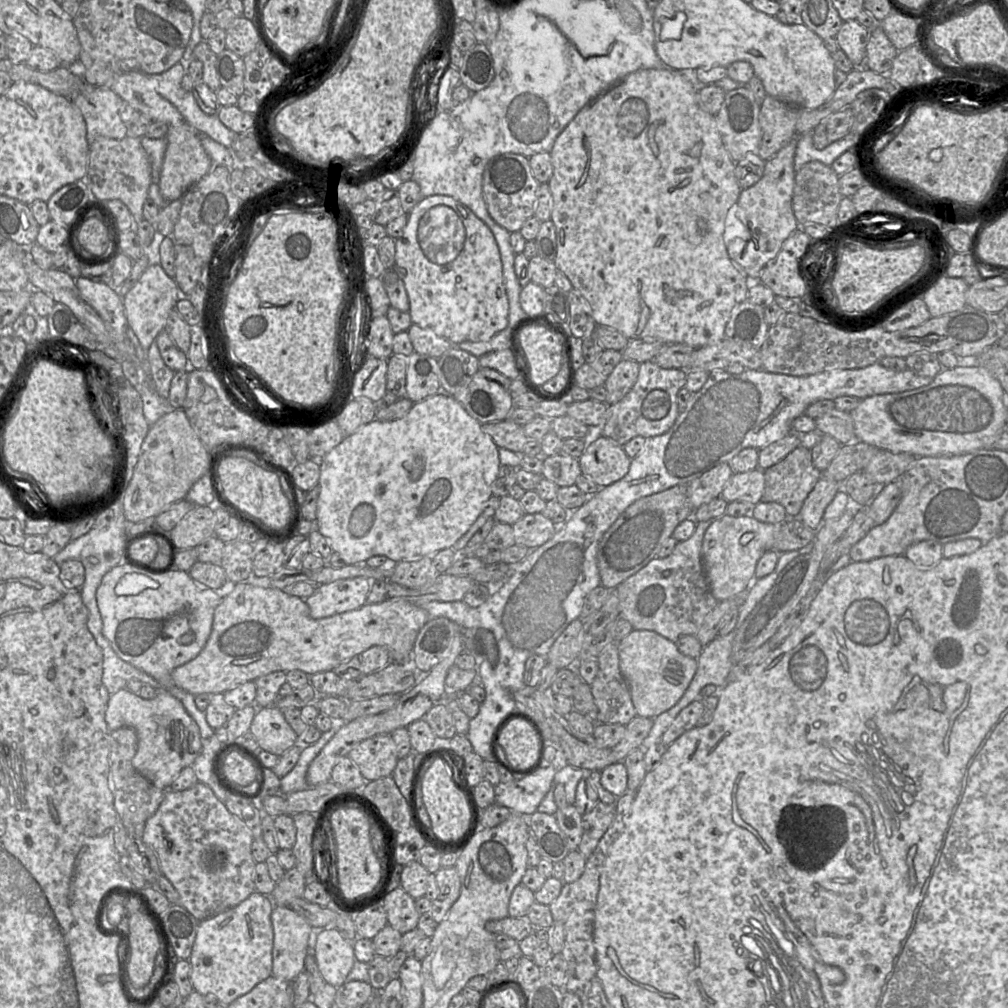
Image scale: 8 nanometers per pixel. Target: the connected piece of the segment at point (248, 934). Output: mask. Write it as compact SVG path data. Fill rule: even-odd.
M254 891L241 903L211 918L200 921L191 955L191 983L201 995L213 994L220 1004L230 1005L250 992L257 984L272 976L273 927L271 913L274 903L270 896Z

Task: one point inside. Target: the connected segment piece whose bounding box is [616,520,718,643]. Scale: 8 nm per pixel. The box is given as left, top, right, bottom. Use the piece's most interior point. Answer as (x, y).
(671, 596)

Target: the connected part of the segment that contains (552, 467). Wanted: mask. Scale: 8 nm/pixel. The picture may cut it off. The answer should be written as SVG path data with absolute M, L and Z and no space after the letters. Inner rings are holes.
M565 454L543 457L542 477L560 487L576 485L581 475L581 468L577 458Z

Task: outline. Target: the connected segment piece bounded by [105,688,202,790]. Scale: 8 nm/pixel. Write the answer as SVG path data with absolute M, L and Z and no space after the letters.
M126 688L117 691L110 695L105 712L105 721L110 731L121 727L131 727L136 731L138 744L132 765L137 772L161 790L168 790L178 774L184 768L192 765L202 749L199 726L188 714L182 702L164 688L158 689L157 695L153 699L143 699Z

